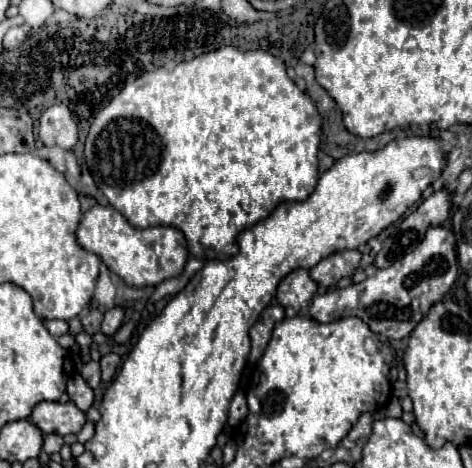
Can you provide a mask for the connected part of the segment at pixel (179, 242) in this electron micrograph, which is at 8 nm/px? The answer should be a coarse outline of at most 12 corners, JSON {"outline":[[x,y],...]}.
{"outline":[[113,206],[87,210],[77,242],[137,288],[179,276],[179,228],[131,226]]}

